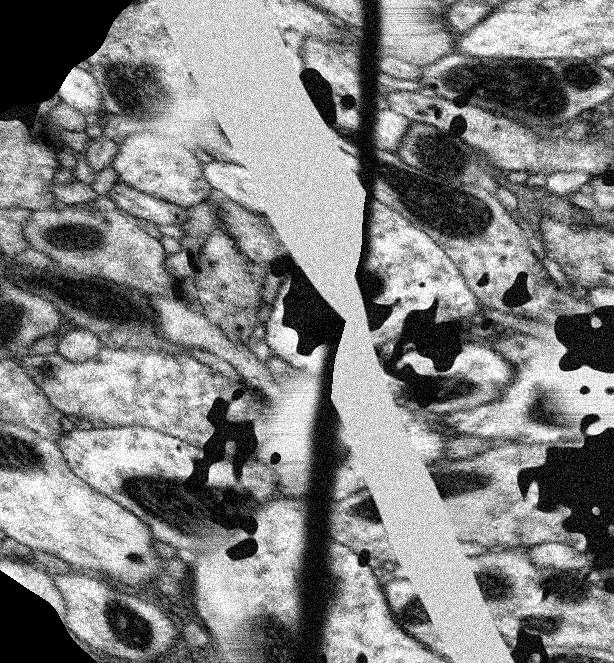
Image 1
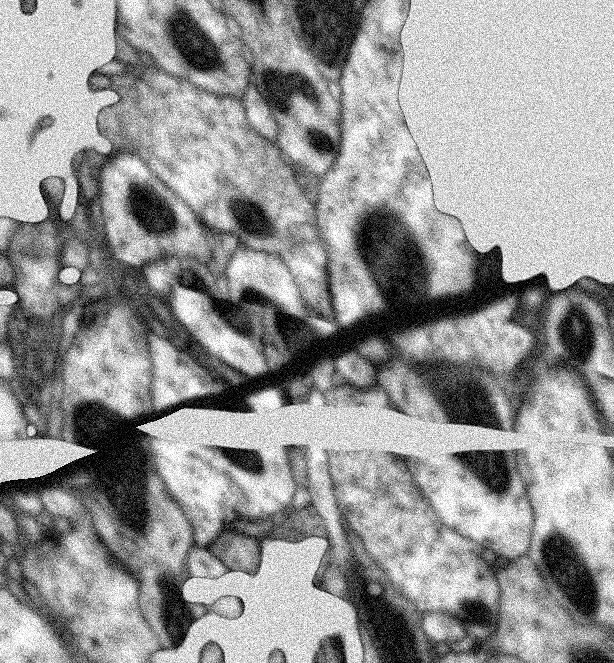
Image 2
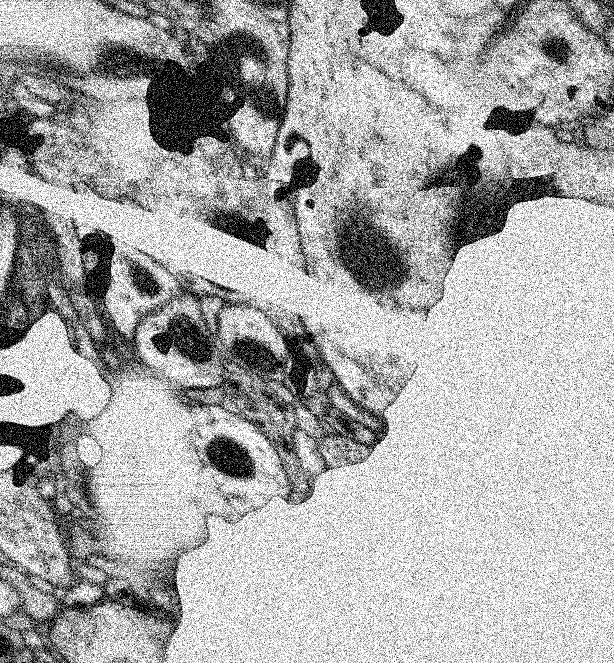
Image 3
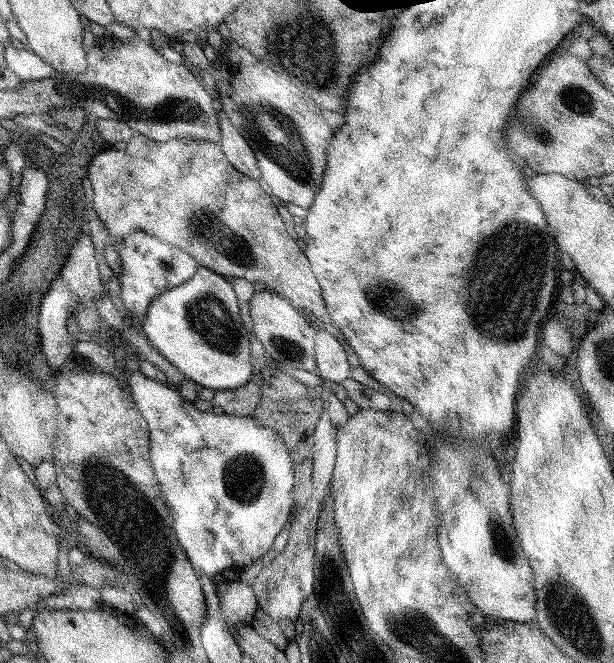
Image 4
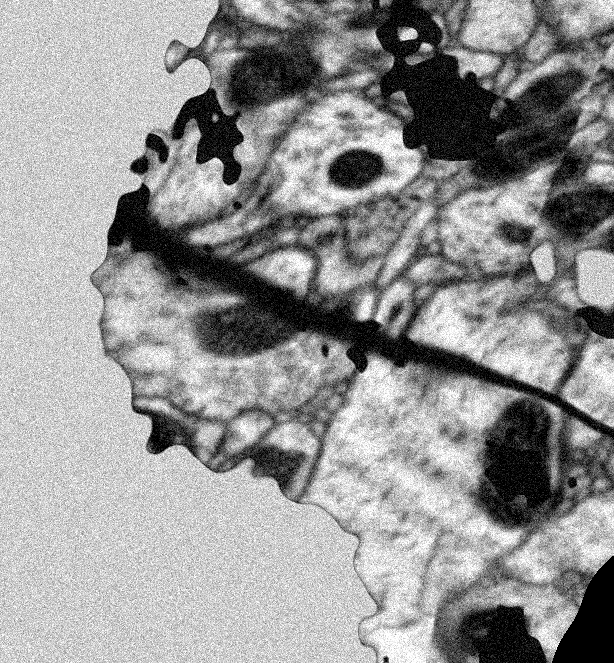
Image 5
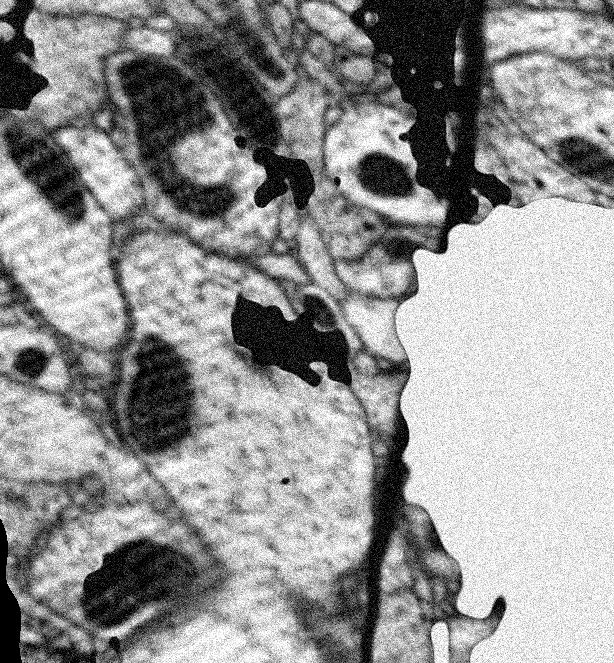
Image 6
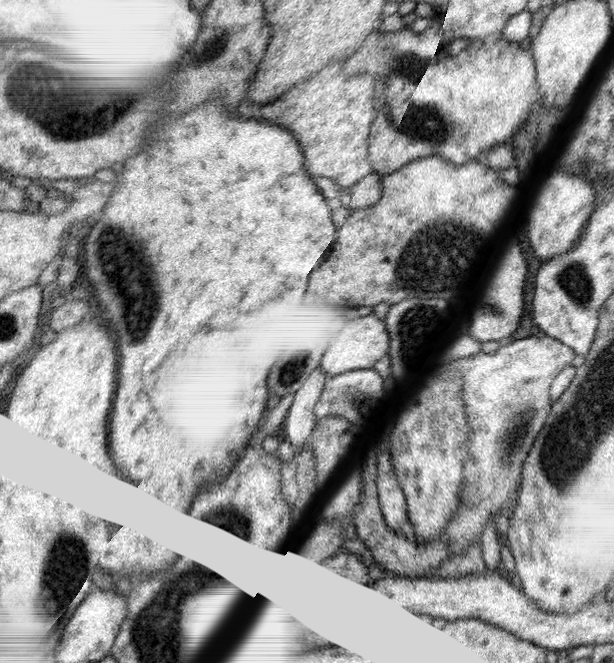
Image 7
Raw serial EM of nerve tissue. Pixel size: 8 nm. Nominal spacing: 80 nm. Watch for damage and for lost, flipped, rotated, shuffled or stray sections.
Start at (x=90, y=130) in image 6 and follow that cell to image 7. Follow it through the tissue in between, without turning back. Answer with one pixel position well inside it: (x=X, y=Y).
(x=87, y=638)

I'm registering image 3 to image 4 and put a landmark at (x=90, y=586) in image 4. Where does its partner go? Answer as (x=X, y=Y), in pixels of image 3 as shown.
(x=100, y=581)

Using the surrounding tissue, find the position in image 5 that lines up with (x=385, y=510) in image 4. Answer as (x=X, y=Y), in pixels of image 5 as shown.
(x=514, y=219)

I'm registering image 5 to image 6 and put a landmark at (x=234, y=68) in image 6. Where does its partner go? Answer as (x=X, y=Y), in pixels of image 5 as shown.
(x=533, y=137)

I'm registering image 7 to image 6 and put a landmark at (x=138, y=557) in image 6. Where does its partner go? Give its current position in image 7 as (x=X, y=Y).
(x=68, y=126)

